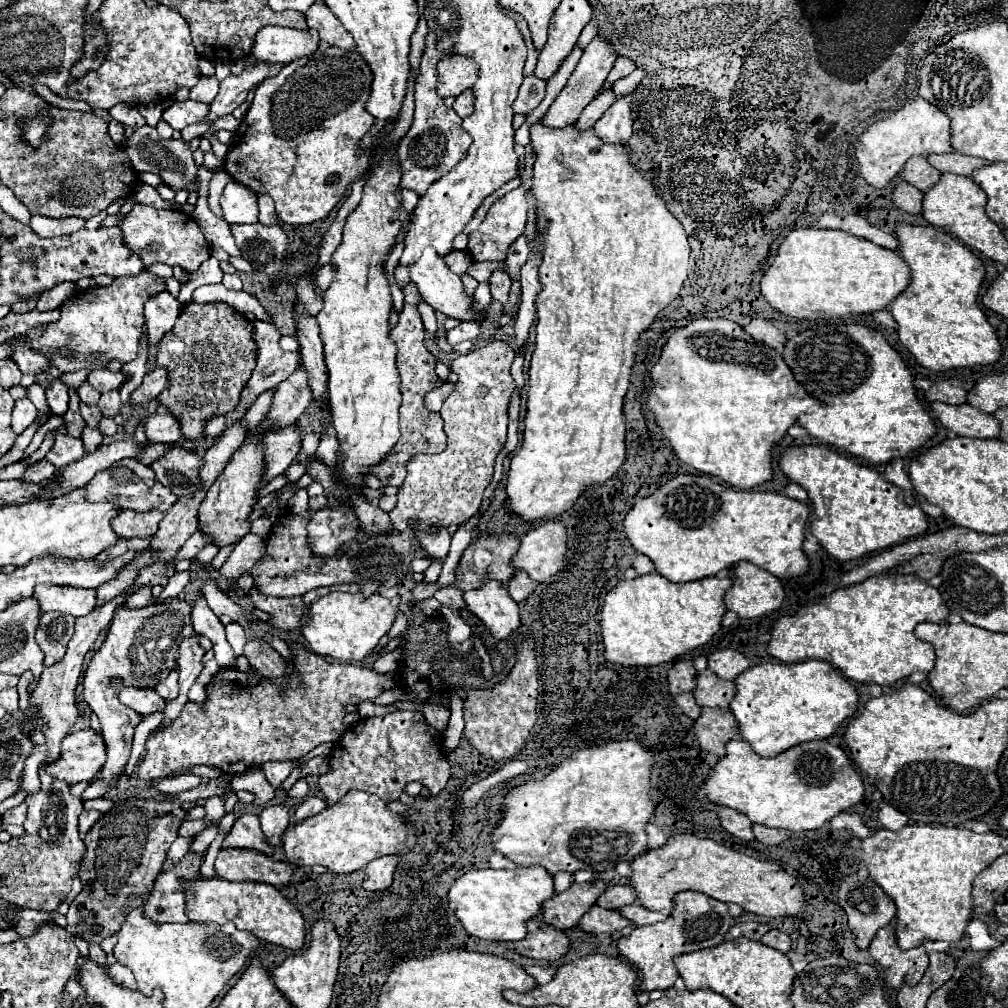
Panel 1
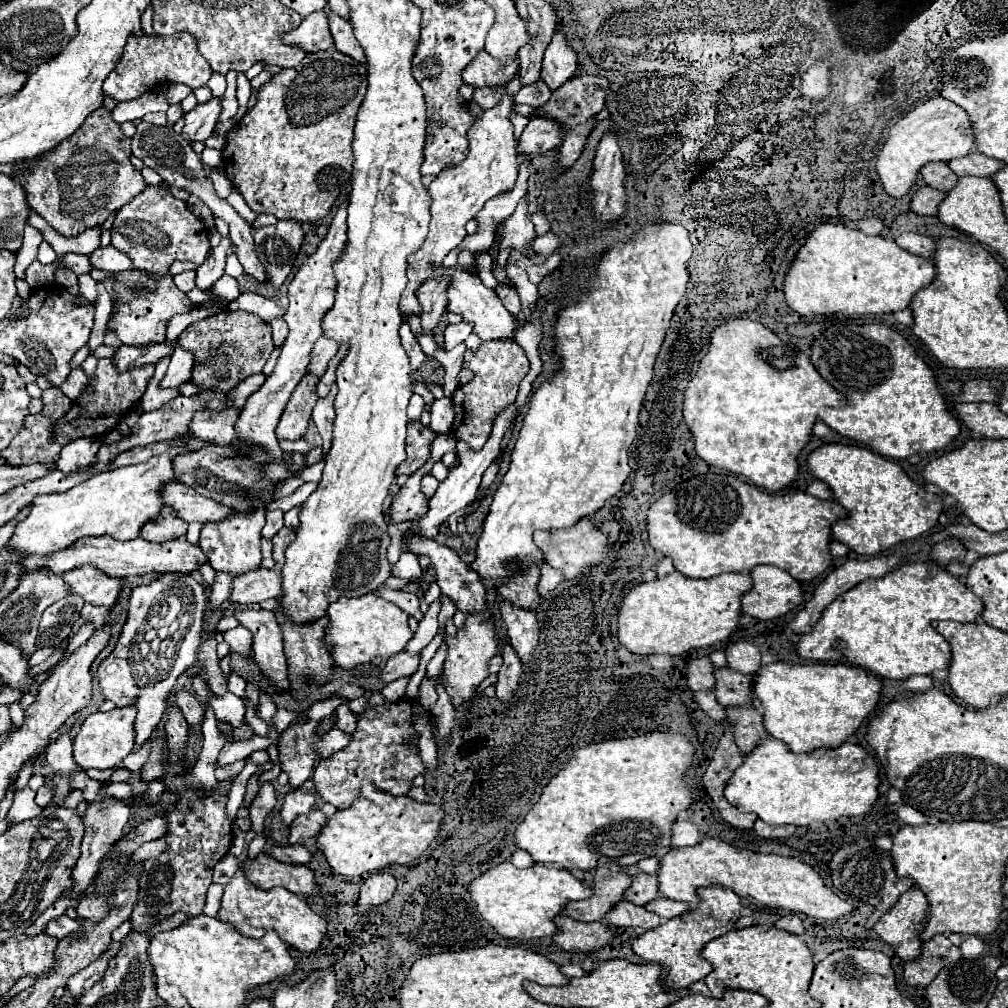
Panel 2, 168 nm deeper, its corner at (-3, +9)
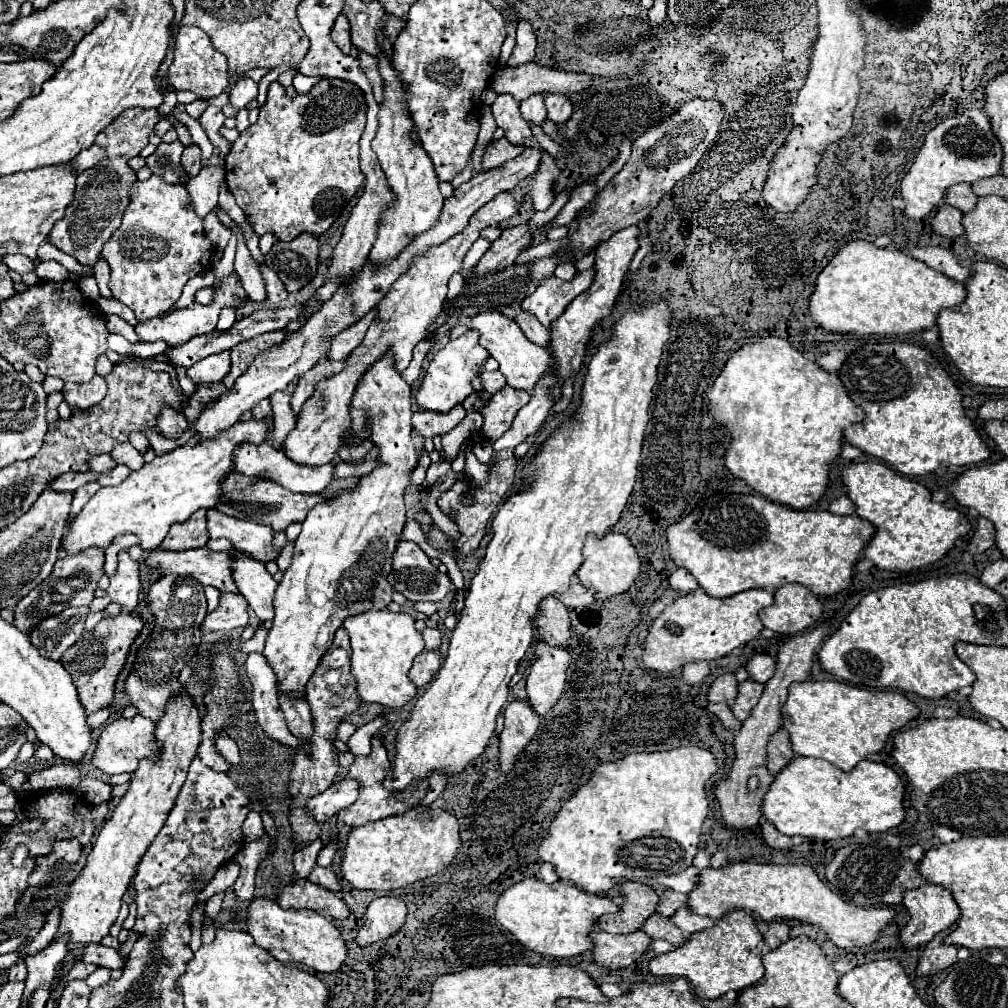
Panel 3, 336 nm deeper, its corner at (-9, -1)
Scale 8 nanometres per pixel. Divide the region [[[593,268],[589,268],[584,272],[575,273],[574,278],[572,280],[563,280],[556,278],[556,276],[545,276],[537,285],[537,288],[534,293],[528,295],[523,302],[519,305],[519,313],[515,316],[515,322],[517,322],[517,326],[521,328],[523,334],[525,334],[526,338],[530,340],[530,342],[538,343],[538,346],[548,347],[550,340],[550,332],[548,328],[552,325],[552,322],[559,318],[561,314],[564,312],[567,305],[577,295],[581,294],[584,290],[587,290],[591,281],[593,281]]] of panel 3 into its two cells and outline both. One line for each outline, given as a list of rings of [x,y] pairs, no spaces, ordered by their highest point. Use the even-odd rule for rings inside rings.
[[[593,268],[575,273],[572,280],[563,280],[556,276],[545,276],[537,285],[534,293],[528,295],[519,305],[520,310],[530,312],[546,329],[559,318],[567,305],[577,295],[587,290],[593,281]]]
[[[519,310],[518,315],[515,316],[515,322],[530,342],[538,343],[538,346],[541,347],[548,347],[550,332],[539,322],[536,316],[530,312]]]

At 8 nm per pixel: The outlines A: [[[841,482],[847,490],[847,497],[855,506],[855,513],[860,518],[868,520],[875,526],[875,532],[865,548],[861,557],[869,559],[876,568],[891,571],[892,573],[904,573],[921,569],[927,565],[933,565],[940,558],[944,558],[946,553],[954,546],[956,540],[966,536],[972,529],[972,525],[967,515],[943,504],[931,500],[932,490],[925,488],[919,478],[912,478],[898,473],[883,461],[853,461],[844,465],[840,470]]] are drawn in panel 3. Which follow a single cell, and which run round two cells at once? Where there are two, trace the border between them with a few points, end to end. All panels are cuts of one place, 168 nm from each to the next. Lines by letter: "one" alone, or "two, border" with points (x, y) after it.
A: one

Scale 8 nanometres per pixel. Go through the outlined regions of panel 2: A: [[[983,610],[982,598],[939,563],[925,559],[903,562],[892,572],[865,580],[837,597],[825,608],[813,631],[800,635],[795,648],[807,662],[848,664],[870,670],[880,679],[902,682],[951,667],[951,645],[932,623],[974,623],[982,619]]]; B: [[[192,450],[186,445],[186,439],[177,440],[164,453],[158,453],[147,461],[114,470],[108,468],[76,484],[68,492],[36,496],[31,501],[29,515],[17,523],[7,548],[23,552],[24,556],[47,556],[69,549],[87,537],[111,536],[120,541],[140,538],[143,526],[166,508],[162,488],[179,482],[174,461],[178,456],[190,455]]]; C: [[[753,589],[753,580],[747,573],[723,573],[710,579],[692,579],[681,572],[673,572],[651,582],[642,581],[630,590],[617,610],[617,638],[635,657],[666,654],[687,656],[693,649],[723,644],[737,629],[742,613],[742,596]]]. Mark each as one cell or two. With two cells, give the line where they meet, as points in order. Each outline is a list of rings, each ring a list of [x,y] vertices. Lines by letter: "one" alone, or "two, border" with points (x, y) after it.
A: one
B: one
C: one

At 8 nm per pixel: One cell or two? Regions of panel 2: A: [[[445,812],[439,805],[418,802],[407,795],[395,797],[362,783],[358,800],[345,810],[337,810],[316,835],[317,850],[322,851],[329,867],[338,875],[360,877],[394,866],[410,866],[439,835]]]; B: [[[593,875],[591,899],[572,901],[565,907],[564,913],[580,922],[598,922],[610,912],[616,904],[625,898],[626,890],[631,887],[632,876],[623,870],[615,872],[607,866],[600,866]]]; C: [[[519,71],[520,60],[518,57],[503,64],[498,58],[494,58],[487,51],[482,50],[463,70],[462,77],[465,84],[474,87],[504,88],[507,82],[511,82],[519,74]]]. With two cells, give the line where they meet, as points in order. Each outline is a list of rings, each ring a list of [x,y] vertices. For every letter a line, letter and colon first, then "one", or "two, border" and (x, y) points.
A: one
B: one
C: one

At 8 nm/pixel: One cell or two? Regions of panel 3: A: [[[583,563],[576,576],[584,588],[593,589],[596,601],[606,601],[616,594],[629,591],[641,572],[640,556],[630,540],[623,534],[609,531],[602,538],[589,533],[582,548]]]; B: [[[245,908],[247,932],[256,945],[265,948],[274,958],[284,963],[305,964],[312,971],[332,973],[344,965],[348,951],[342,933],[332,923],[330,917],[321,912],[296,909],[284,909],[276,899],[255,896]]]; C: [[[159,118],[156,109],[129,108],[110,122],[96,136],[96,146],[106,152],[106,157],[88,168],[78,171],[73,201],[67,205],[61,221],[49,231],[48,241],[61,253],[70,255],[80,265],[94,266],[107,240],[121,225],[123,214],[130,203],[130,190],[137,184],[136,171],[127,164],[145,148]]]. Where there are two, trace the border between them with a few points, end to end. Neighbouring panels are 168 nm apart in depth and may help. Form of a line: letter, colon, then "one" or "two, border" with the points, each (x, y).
A: one
B: one
C: one

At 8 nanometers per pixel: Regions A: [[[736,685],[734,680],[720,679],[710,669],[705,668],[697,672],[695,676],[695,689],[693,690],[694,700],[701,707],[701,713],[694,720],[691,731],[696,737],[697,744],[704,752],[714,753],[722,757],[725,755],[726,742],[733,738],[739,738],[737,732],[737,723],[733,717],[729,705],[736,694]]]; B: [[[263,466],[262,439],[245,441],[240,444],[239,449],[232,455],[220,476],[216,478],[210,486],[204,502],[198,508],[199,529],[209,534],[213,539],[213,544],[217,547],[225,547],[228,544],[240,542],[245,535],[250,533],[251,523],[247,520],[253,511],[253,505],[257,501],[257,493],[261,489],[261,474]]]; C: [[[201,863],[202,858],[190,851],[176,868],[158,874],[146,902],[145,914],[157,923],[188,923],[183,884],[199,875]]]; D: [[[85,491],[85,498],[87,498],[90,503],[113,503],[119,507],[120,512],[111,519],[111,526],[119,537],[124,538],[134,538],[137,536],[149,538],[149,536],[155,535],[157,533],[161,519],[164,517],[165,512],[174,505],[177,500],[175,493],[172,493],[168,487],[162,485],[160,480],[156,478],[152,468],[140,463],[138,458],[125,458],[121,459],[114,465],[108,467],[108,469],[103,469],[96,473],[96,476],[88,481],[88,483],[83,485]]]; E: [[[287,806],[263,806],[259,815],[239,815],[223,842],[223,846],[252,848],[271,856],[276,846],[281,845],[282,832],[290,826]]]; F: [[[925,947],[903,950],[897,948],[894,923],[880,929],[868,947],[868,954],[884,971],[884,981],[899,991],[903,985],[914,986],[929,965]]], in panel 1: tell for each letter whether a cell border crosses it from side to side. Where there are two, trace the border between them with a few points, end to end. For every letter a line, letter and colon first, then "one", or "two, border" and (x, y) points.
A: two, border (728, 707), (704, 706), (701, 708)
B: one
C: one
D: two, border (121, 510), (123, 508), (141, 511), (159, 509), (164, 512)
E: two, border (257, 816), (264, 840), (274, 847)
F: one

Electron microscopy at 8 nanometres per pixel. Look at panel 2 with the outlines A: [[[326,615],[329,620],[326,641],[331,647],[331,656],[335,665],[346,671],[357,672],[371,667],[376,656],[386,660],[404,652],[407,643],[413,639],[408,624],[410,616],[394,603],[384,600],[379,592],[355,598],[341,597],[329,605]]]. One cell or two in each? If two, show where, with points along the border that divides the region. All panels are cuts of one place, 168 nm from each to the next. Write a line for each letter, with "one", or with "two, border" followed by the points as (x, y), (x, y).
A: one

